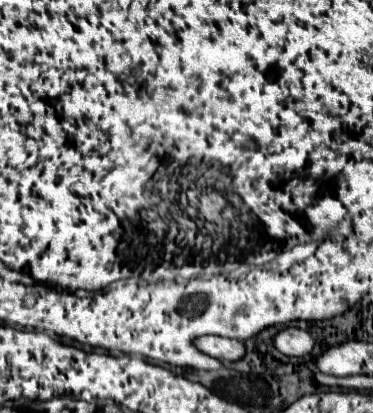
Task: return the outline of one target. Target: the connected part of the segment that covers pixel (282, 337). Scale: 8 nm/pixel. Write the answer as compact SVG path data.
M284 328L282 332L278 332L274 336L274 346L286 354L286 356L296 356L296 358L302 358L302 356L308 356L314 348L314 338L306 332L306 330L300 330L300 328Z

